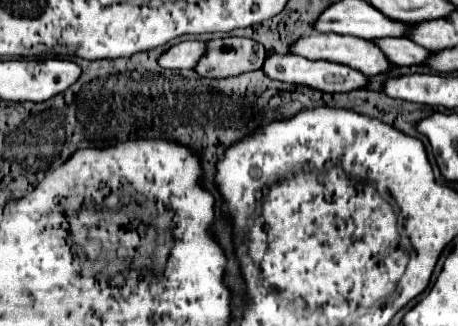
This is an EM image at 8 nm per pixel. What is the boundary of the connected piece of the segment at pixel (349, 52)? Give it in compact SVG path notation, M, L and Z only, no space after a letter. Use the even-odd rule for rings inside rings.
M313 33L291 43L289 51L293 55L311 59L311 61L333 61L349 65L351 69L361 71L363 75L387 73L391 63L383 53L369 41L353 35L335 35L335 33Z

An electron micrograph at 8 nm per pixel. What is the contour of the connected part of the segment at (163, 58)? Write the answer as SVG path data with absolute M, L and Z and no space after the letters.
M183 41L163 51L157 63L163 69L193 69L195 61L199 61L199 57L203 55L203 49L205 49L203 41Z

